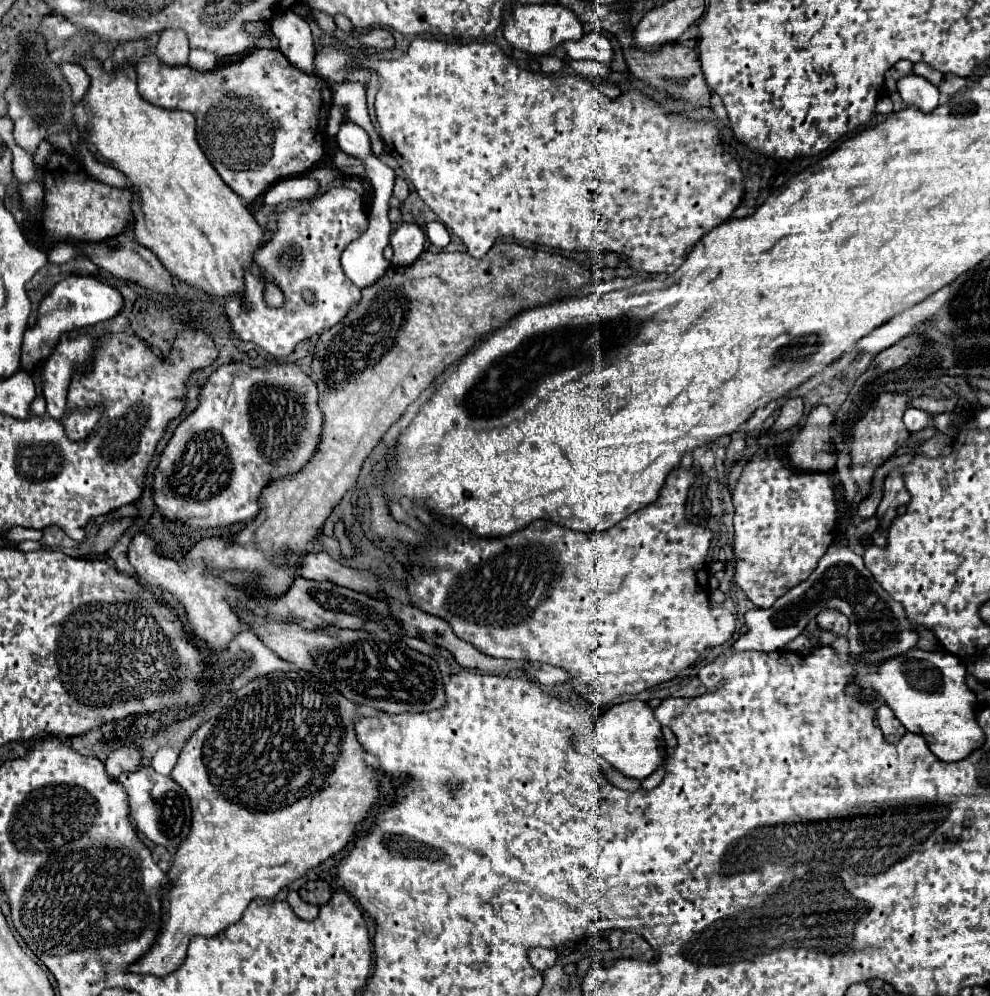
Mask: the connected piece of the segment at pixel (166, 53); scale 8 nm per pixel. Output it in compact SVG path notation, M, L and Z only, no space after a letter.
M164 30L156 46L156 56L166 66L188 64L188 38L182 30Z

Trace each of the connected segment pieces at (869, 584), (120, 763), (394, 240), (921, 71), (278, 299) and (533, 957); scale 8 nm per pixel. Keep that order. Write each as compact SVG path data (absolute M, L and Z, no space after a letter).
M832 544L808 580L788 590L774 602L772 608L752 608L744 614L744 618L748 618L748 632L742 634L730 646L730 650L782 650L790 640L800 636L808 622L824 608L838 608L848 616L848 638L854 640L858 636L858 642L850 642L850 652L864 656L868 662L894 658L916 646L918 634L906 620L904 608L882 590L870 570L864 566L862 556L854 554L846 546Z
M136 742L124 744L118 750L110 752L110 756L106 758L106 772L112 778L118 778L124 772L134 772L140 768L140 760L142 760L142 748Z
M402 222L396 232L390 236L390 246L394 248L392 264L394 266L410 266L418 260L418 256L424 250L426 236L416 224Z
M914 64L914 74L926 78L926 80L932 82L934 86L938 86L938 84L944 80L944 74L940 74L938 70L934 70L934 68L928 66L928 64Z
M264 282L266 286L264 286L264 302L270 306L270 308L280 308L280 306L284 306L284 294L282 294L282 290L276 286L276 284L272 284L272 282Z
M534 946L528 950L528 958L530 958L530 964L538 970L546 970L550 968L554 962L556 962L556 952L550 950L550 948L540 948L540 946Z

